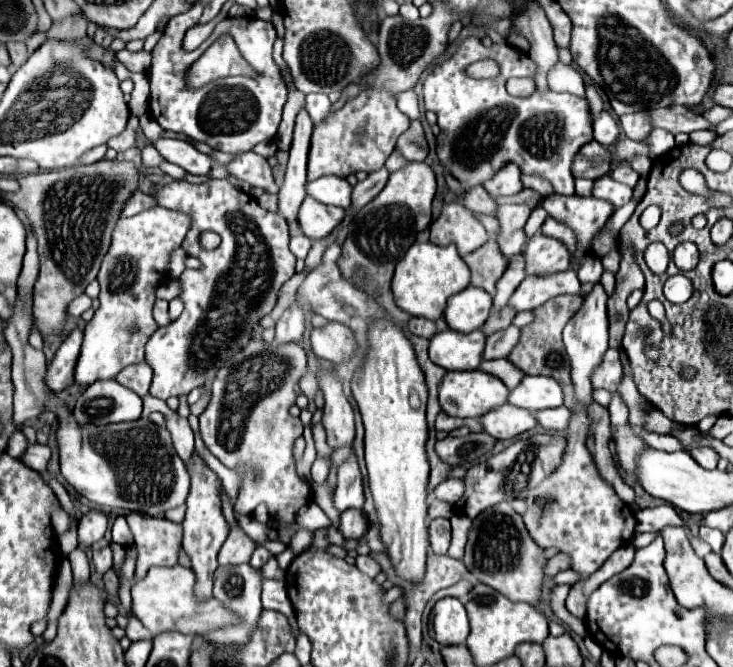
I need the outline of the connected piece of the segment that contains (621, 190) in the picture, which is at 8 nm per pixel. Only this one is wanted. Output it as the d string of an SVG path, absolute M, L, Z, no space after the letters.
M606 175L594 181L594 197L602 197L614 207L622 207L632 199L632 187L626 187L624 183L618 183Z

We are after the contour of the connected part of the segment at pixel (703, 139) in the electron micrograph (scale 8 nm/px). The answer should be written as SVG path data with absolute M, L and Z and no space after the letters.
M710 130L694 131L690 134L690 142L701 146L707 146L714 141L716 136L716 133Z

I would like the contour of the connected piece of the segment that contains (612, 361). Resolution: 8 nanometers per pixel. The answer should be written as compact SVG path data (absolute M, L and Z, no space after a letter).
M608 349L606 355L602 357L602 363L594 371L592 387L594 389L604 387L604 389L616 393L620 379L622 379L622 363L620 363L620 357L618 357L618 351Z

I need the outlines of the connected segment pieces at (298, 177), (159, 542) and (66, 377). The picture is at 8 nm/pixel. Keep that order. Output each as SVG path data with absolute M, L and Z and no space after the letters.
M302 109L296 117L294 139L290 147L290 159L284 175L284 183L278 193L278 207L280 215L286 221L294 221L298 217L298 207L306 197L306 161L310 149L310 135L312 135L312 119Z
M130 513L126 519L138 547L136 579L144 577L154 565L172 567L178 563L183 536L181 524L168 521L166 517L148 517L142 513Z
M74 329L56 351L54 361L48 365L46 385L54 393L60 393L74 383L74 367L80 355L80 345L82 345L82 329Z

